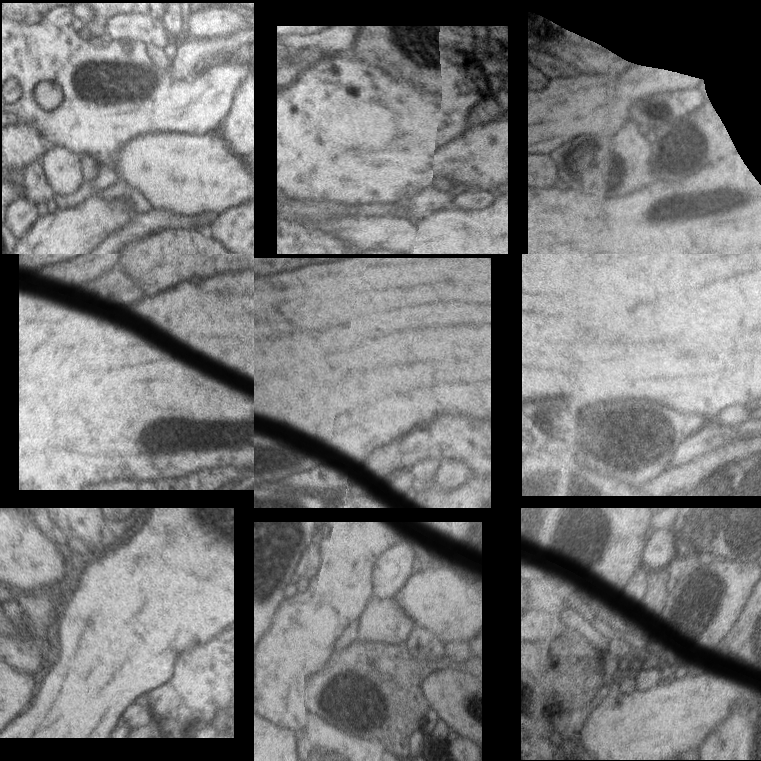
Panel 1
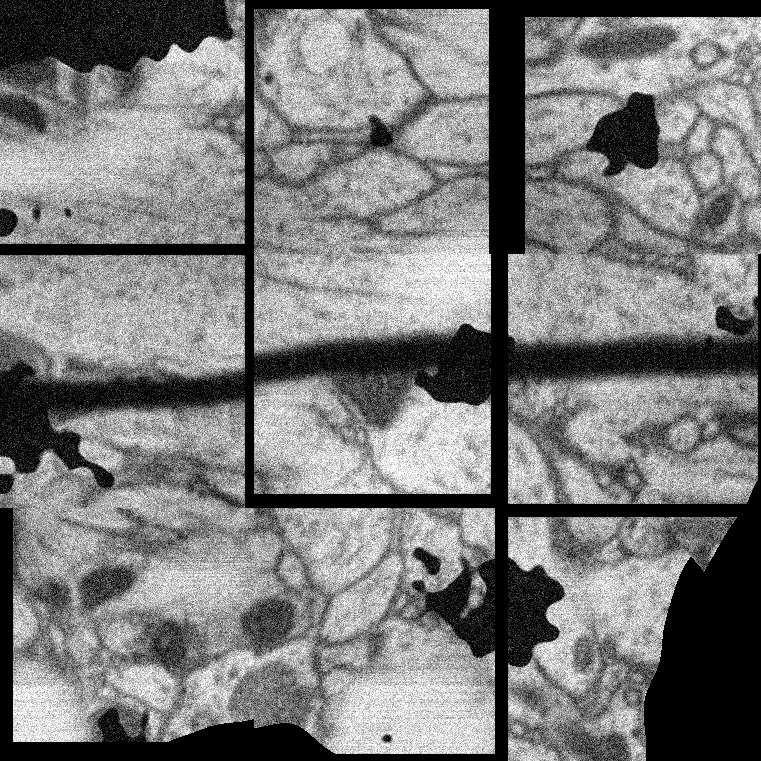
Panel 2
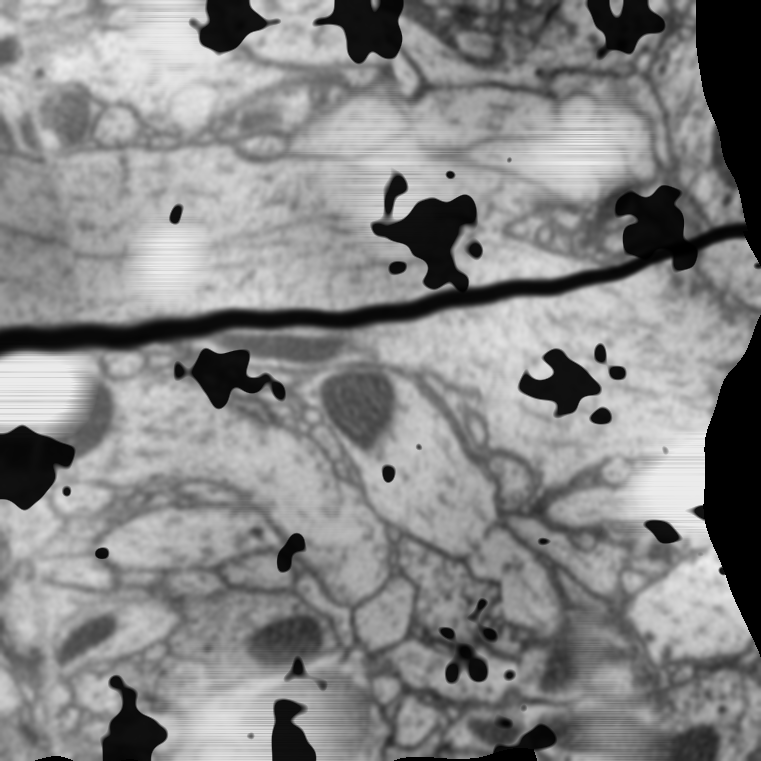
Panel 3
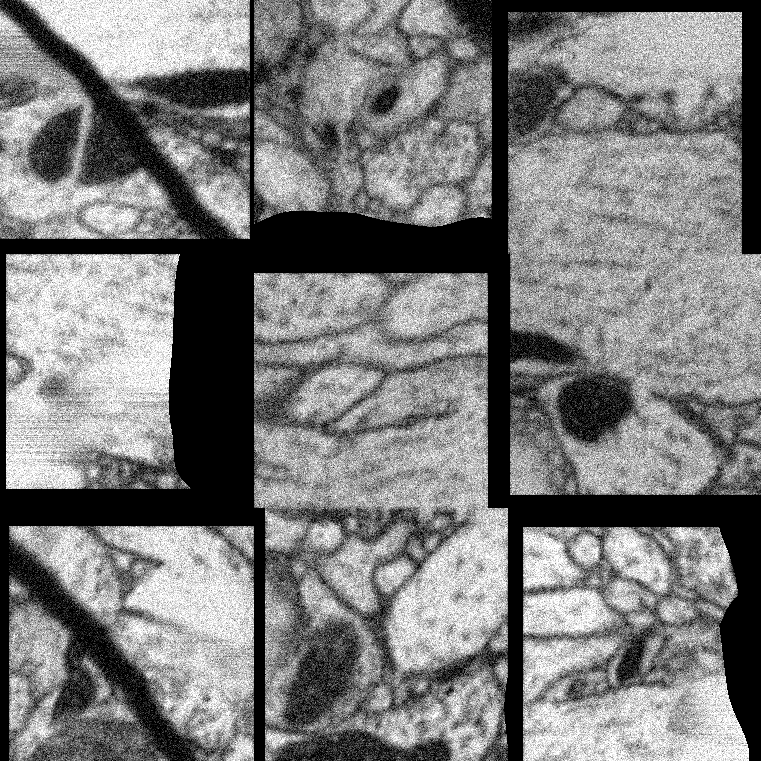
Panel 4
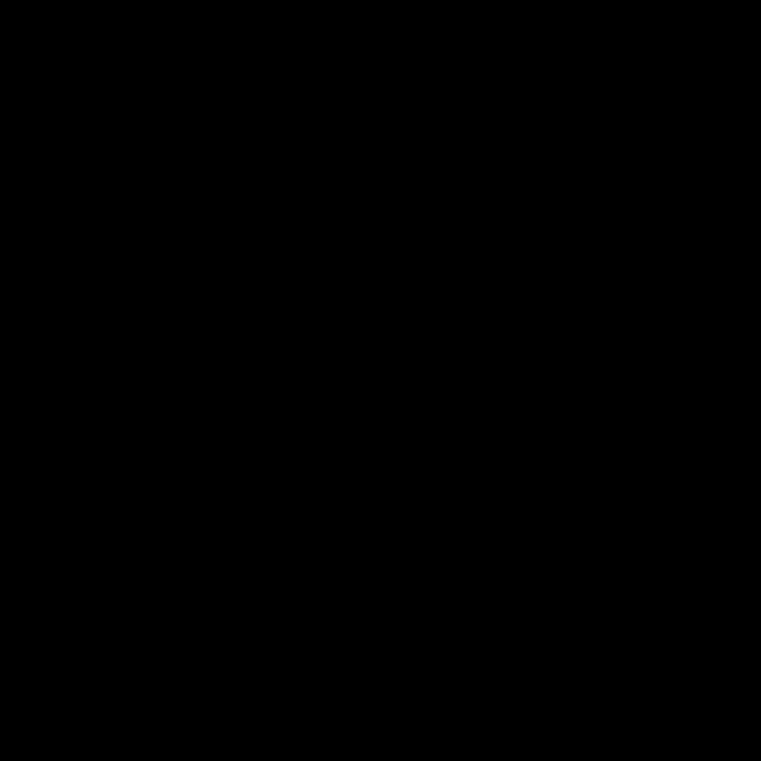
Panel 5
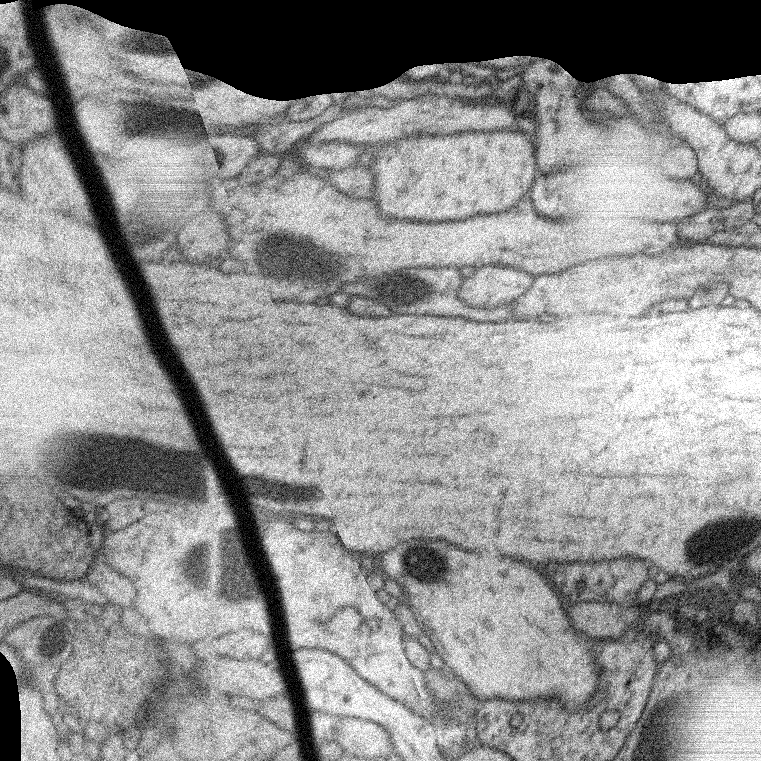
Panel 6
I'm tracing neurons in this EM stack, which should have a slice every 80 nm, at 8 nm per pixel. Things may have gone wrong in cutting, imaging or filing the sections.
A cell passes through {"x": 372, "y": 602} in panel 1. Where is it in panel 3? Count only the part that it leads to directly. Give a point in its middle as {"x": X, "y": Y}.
{"x": 270, "y": 572}

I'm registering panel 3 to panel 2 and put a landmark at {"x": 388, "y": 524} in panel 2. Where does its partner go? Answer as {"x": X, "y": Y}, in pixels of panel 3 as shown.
{"x": 391, "y": 554}

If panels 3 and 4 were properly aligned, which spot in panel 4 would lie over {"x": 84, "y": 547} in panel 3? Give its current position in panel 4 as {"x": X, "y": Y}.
{"x": 379, "y": 24}

